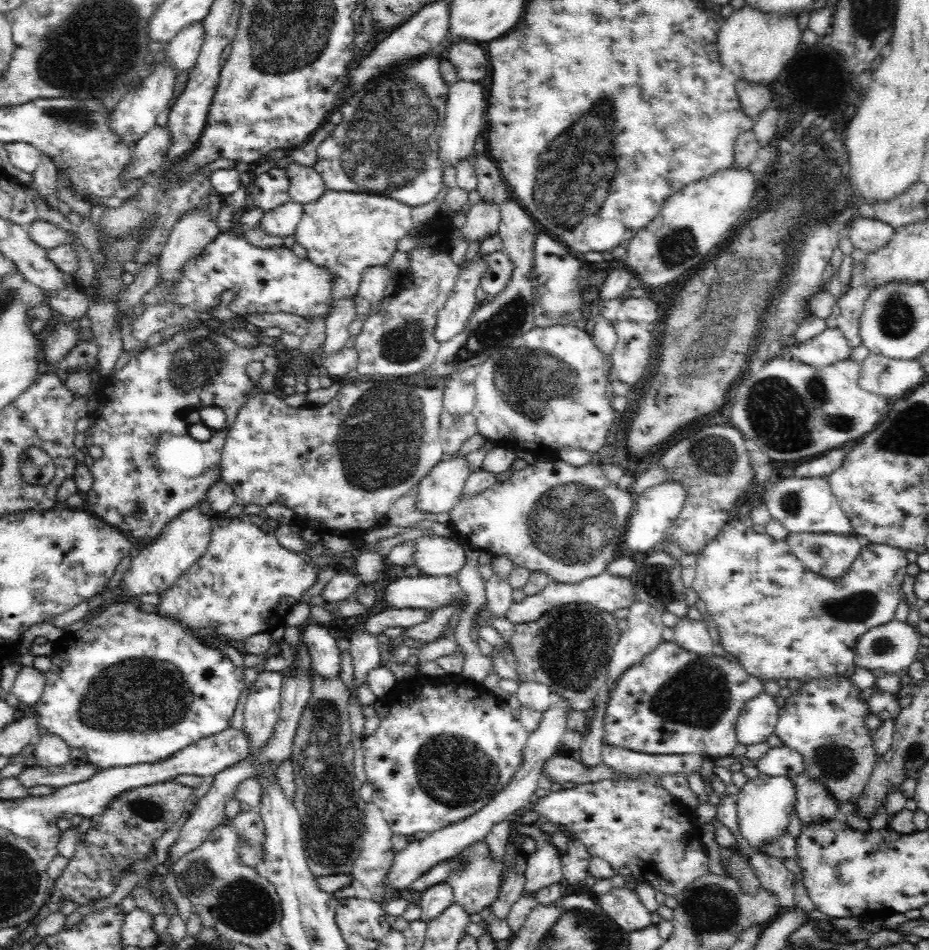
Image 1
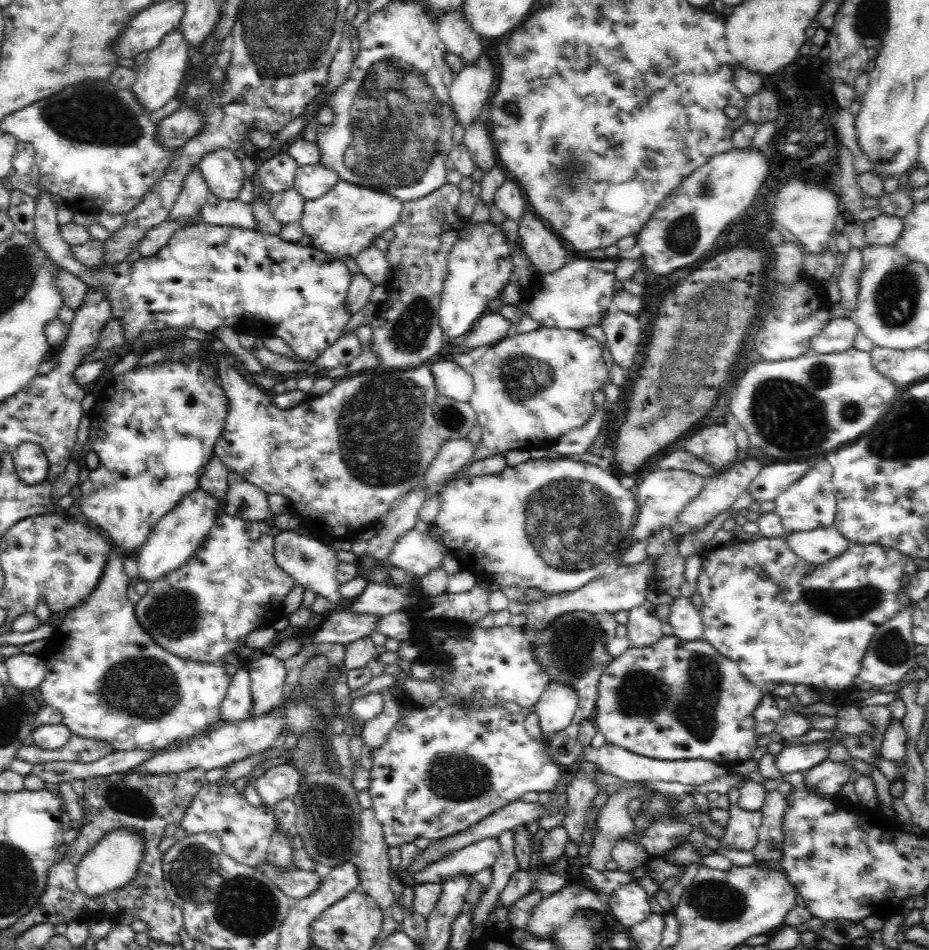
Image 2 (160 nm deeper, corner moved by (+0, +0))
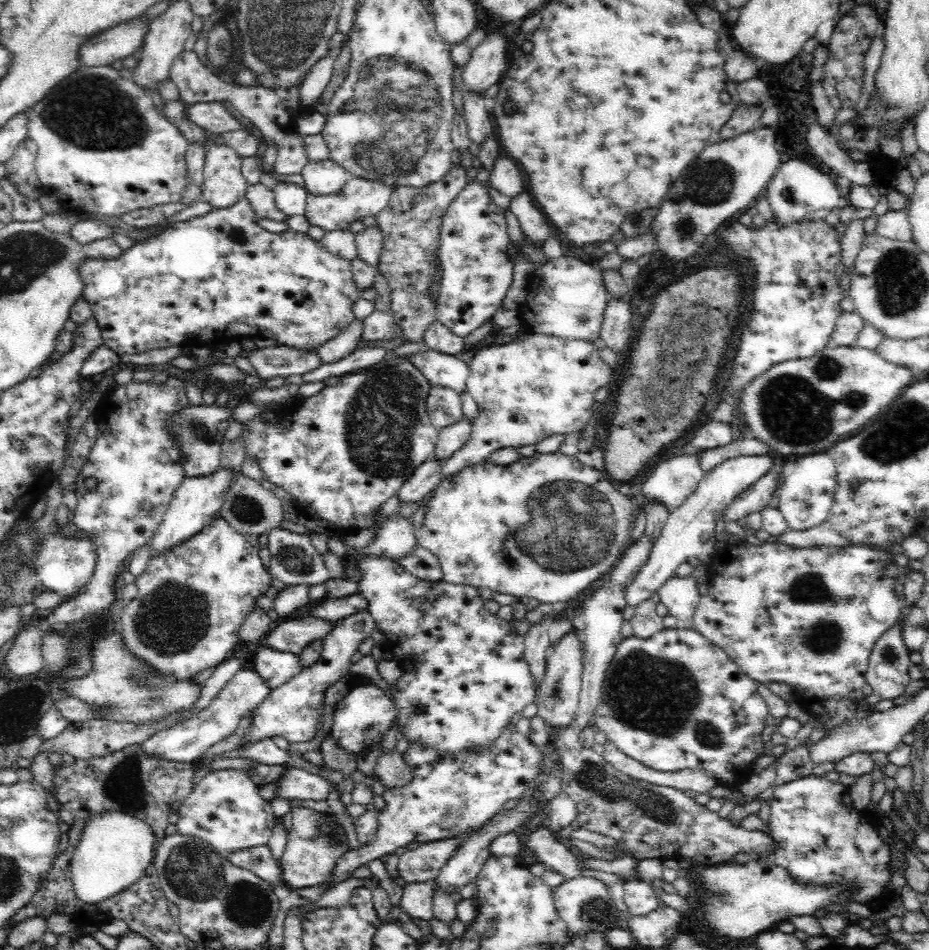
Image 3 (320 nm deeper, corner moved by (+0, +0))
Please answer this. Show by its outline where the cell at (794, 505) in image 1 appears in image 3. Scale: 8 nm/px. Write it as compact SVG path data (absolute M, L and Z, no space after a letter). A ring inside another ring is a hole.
M804 454L789 465L784 484L779 488L779 506L790 529L800 531L827 520L837 488L836 467L826 454Z

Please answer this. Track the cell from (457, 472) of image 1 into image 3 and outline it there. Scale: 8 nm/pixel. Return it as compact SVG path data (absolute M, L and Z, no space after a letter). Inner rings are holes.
M463 416L463 418L450 426L444 426L444 428L439 429L438 440L432 450L431 458L438 458L442 462L450 458L458 448L464 446L464 442L470 438L471 428L473 423Z

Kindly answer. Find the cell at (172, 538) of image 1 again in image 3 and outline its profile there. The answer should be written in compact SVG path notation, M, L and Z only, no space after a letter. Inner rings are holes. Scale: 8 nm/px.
M220 468L212 475L200 476L194 478L185 477L178 488L172 494L172 500L165 511L164 518L158 525L156 532L153 534L149 544L151 548L151 556L158 556L160 552L188 540L190 536L194 536L196 532L200 532L200 528L208 522L212 522L218 515L221 505L223 504L232 483L236 482L241 472L232 469Z

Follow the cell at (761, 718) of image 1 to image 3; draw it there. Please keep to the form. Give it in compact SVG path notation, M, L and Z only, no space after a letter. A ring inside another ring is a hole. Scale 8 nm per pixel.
M752 543L746 546L728 546L716 550L708 563L709 592L701 595L698 606L692 618L693 629L720 647L752 680L768 685L770 682L784 682L792 688L794 700L805 706L810 716L814 718L811 728L815 730L821 726L824 737L827 737L832 729L844 723L864 720L873 712L873 706L866 701L866 695L862 688L866 686L865 674L869 665L869 656L876 641L897 623L900 610L905 606L905 600L898 599L896 588L893 587L893 579L884 575L884 560L888 560L888 551L876 551L866 545L816 546L812 548L796 548L784 543Z

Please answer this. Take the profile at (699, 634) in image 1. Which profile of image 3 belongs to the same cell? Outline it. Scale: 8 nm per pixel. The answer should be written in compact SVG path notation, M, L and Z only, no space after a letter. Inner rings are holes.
M690 574L685 577L672 576L658 590L660 602L668 609L668 615L680 621L691 621L701 594L698 582Z

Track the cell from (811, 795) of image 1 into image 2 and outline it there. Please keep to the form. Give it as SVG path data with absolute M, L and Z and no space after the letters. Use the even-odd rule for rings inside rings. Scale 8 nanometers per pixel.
M828 759L805 772L803 785L820 796L833 798L840 796L842 786L851 782L853 776L854 769L850 765Z

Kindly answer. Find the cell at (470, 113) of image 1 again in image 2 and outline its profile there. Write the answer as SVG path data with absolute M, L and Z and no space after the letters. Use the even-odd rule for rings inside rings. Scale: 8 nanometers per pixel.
M485 51L455 73L449 95L456 118L465 128L480 116L484 102L490 101L490 90L496 80L494 66Z

